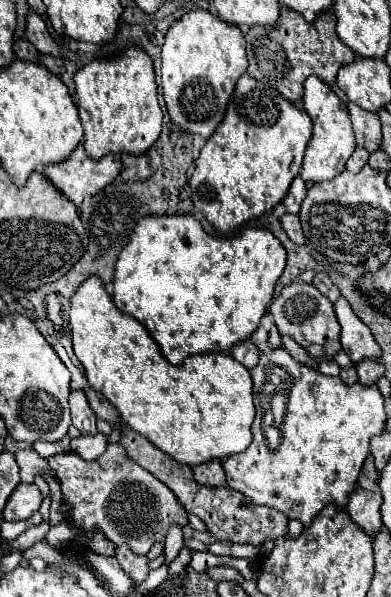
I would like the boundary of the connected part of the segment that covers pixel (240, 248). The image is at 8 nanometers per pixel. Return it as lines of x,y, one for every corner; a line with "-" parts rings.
191,214
145,216
137,222
135,234
121,250
115,264
113,302
123,312
139,320
171,364
181,364
191,354
227,352
247,340
265,314
275,282
287,262
283,244
263,228
247,228
233,240
209,236

